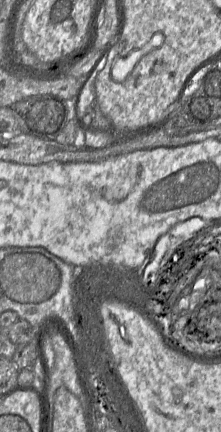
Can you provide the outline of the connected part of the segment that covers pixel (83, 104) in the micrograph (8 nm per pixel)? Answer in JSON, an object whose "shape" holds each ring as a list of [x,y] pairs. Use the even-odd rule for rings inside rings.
{"shape":[[[107,52],[96,64],[90,73],[87,81],[80,90],[76,103],[77,118],[85,129],[101,130],[108,122],[110,122],[100,111],[95,92],[95,80],[100,71],[105,67],[107,62]]]}

